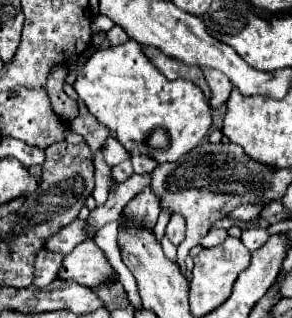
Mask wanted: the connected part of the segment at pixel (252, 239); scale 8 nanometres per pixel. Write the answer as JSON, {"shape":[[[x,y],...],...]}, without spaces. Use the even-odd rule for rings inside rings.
{"shape":[[[255,228],[244,231],[241,235],[241,241],[249,249],[249,251],[253,252],[259,249],[259,247],[262,247],[269,237],[270,234],[266,229]]]}

